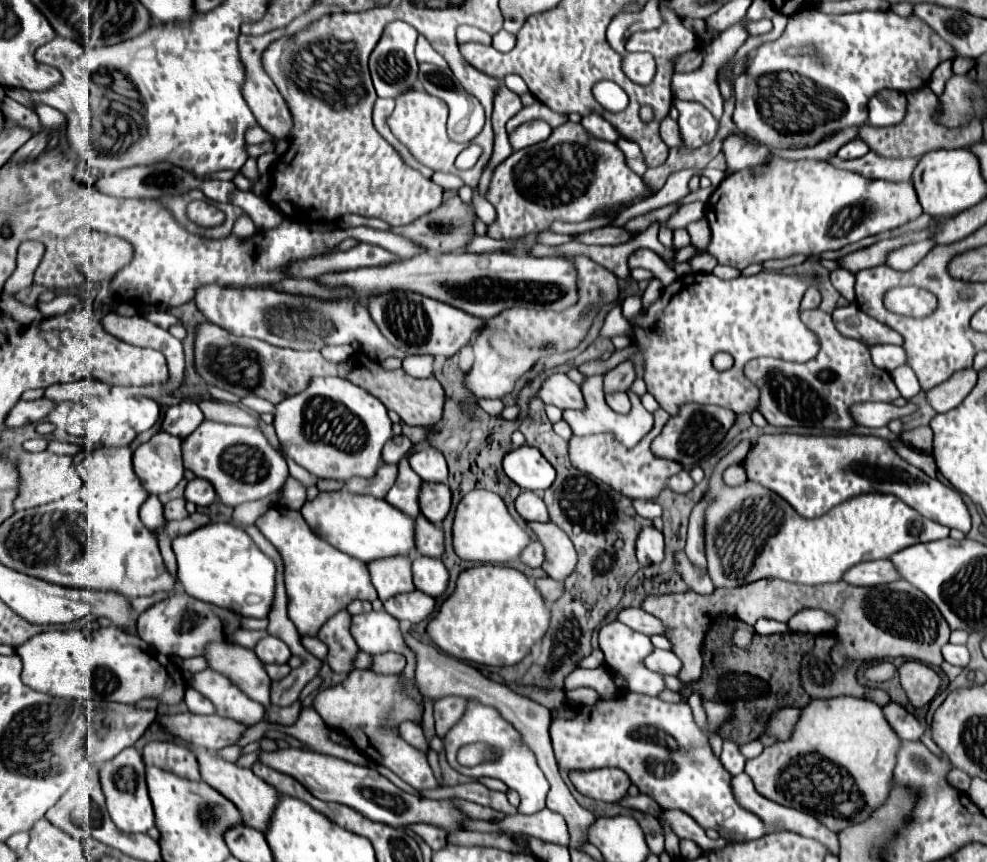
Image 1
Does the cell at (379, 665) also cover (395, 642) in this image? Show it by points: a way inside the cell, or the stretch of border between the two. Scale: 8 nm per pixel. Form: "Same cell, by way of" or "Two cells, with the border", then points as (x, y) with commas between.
Two cells, with the border (374, 655), (382, 655), (390, 652), (404, 655), (406, 657), (406, 668), (404, 673)

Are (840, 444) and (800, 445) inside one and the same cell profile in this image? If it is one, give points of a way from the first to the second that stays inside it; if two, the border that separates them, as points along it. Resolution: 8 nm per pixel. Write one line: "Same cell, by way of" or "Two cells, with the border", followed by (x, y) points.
Same cell, by way of (820, 443)

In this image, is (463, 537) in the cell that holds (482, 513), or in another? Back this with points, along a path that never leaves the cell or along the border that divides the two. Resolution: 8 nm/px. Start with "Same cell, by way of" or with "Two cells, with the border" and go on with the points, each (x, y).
Same cell, by way of (471, 525)

